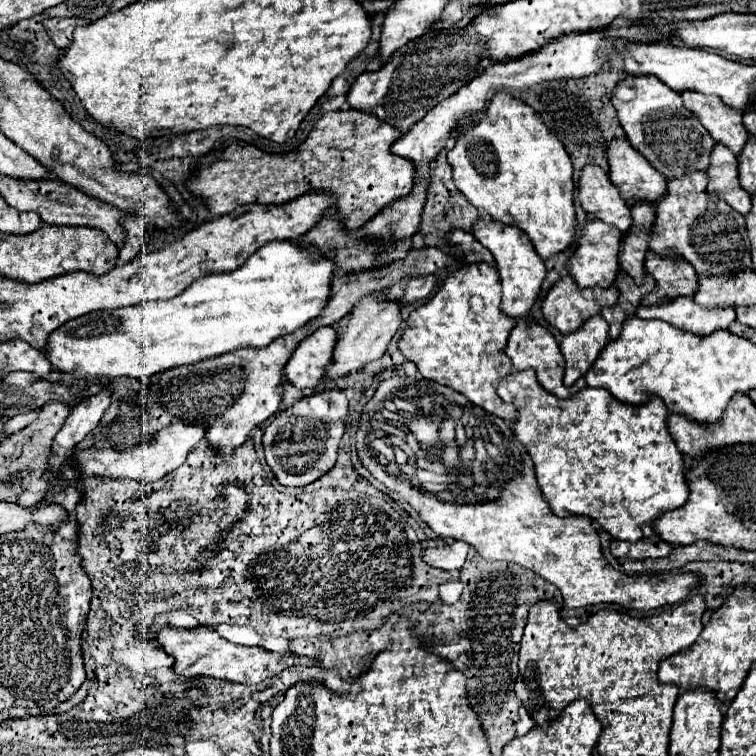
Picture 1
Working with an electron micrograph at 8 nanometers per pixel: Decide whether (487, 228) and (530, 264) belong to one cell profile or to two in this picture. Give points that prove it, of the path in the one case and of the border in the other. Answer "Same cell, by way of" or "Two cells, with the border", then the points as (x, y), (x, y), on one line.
Same cell, by way of (518, 250)

